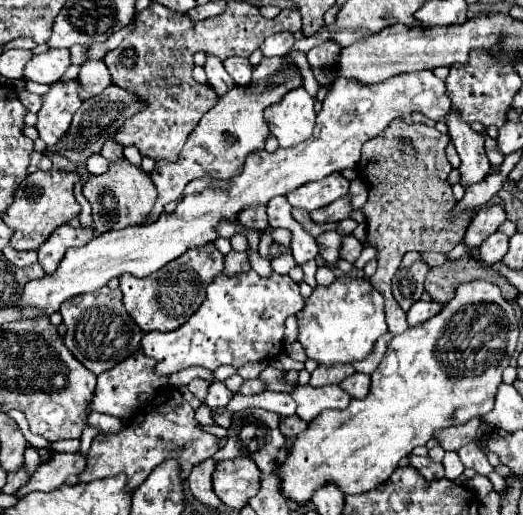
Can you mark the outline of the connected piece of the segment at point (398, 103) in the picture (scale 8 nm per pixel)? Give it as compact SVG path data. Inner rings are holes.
M432 72L400 74L374 86L338 78L326 94L322 110L316 118L314 136L310 140L288 150L278 148L274 154L266 150L252 152L246 158L242 172L228 182L228 190L208 186L198 196L184 196L174 214L162 214L156 222L144 226L104 232L94 238L96 242L88 242L82 248L70 248L52 276L26 284L18 306L38 306L46 312L46 316L50 316L64 300L84 292L94 292L106 286L114 276L122 276L124 272L140 278L150 276L174 258L180 258L186 250L214 242L218 238L218 224L224 220L236 222L242 210L266 206L274 196L284 196L298 186L312 180L322 180L332 172L356 168L362 144L382 134L392 120L408 118L410 114L420 112L438 122L448 114L450 106L452 102L446 94L446 84Z

